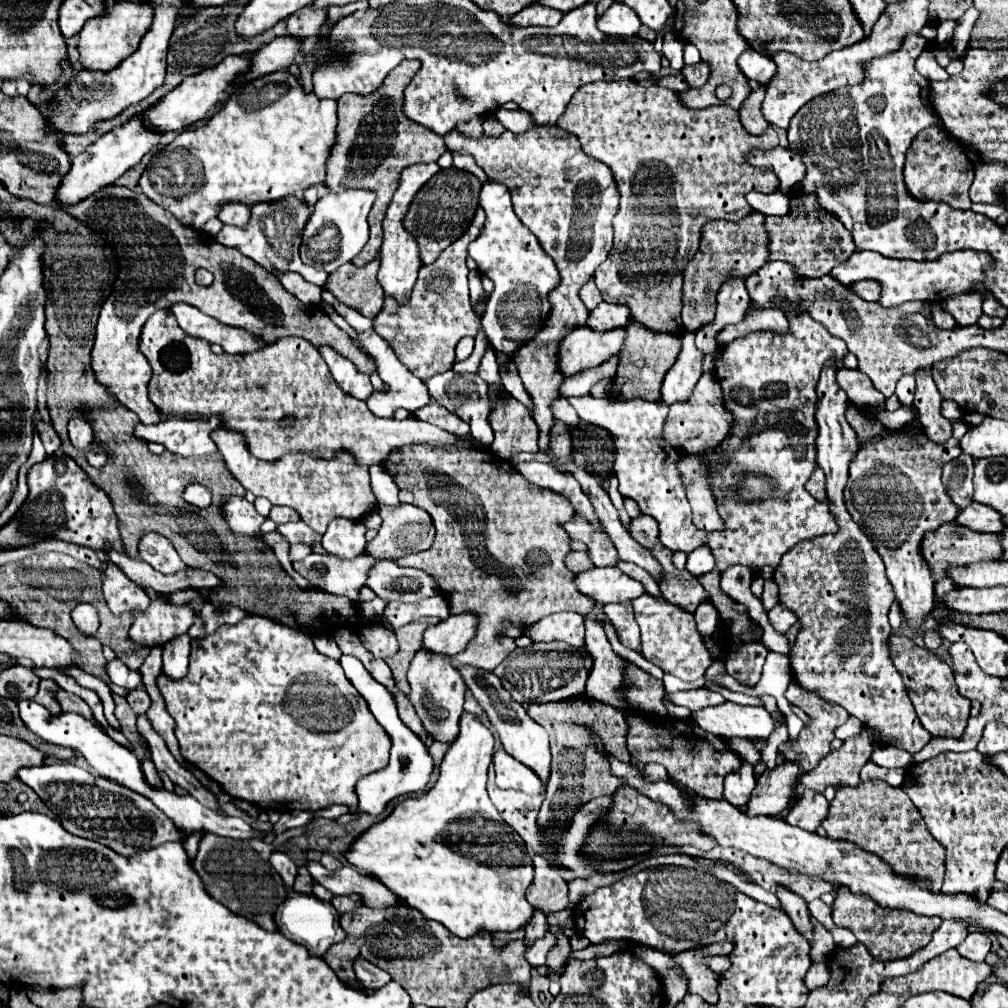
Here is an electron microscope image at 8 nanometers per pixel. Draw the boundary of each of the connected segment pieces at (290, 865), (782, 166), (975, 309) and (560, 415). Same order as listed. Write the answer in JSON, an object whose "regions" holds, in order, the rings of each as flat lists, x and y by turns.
{"regions":[[[273,851,269,863,271,863,273,869,283,877,285,885,291,887,293,881,295,881,295,875,297,875,297,865,295,865,295,861,293,861,289,855,281,853,281,851]],[[773,147,773,149,751,149,745,159,753,167,761,169,773,169,773,173,781,181,781,189,789,191,795,183,799,183,805,177,805,165,801,161,799,153,793,153,791,149]],[[971,293,971,295,961,295,961,297,949,297,943,303,943,309,949,311,957,325,975,325,981,317,981,305,983,305,983,295,981,293]],[[559,397,557,401,553,401,553,415,555,415,555,419,563,421,565,425,571,425,571,427,579,425,579,415,565,397]]]}

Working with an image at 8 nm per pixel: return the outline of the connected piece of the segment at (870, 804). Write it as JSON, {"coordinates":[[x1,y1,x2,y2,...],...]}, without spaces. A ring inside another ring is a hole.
{"coordinates":[[863,781,857,787,841,785,831,801,829,815,821,825,829,837,849,839,859,847,885,857,895,873,903,873,905,877,915,873,919,879,931,879,931,889,939,889,943,885,945,847,929,833,921,813,917,813,917,807,901,787,891,787,883,781]]}

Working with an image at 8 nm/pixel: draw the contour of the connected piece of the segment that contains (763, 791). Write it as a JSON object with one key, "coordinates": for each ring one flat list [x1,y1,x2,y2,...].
{"coordinates":[[783,761,771,771,765,771,757,779,757,787,747,803,749,815,779,815,789,809,793,801,793,789,797,787,801,773,799,765,791,761]]}

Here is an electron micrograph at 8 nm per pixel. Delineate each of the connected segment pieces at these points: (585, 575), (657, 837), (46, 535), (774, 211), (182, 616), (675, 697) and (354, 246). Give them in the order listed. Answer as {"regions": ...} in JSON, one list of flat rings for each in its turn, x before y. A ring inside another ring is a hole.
{"regions":[[[603,567,579,573,577,589,603,605,633,601,645,595,643,585,639,581,633,581,633,577,627,577,617,567]],[[623,785,615,793,613,809,591,831,585,853,593,855,593,857,603,857,603,859,619,859,619,857,647,853,647,851,651,851,651,847,657,847,657,845,695,845,703,851,709,851,717,845,717,841,711,837,705,837,697,829,697,825,679,821,665,805,659,805,659,803,643,797,637,789]],[[57,451,45,461,33,465,27,473,27,485,29,497,19,511,19,523,33,523,35,543,43,539,59,539,67,543,85,545,103,553,107,549,105,545,109,545,121,555,127,555,119,533,119,521,107,493,103,489,97,489,97,485,89,481,87,473,63,451]],[[751,191,747,195,749,205,765,215,787,215,791,209,791,193,775,191,775,193,757,193]],[[157,595,147,611,133,613,133,625,129,629,129,637,137,643,165,643,175,635,187,633,193,625,195,613,189,605,175,607,169,601,169,595]],[[699,687,699,689,691,689,691,691,679,691,679,693,671,693,669,699,675,703,675,705,683,705,683,707,689,707,691,711,697,711,697,709,705,709,705,707,717,707,717,705,723,705,725,699,719,695,719,693,713,693,705,687]],[[345,189,343,193,329,193,325,197,321,197,315,207,313,207,313,217,309,217,309,225,305,225,305,233,303,233,303,239,307,241,309,237,317,235,323,225,327,223,333,223,337,229,339,229,339,235,341,235,341,243,339,243,339,257,331,263,325,265,325,271,327,273,333,273,339,265,351,261,367,243,369,239,369,225,367,225,367,215,369,215,369,209,375,201,375,193,371,189]]]}

